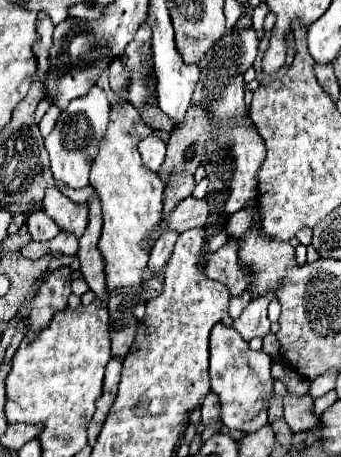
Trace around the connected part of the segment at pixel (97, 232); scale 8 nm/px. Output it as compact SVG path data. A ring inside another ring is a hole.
M95 193L89 199L89 225L79 241L79 251L77 251L77 259L81 263L81 275L83 279L89 283L91 291L107 301L107 287L105 287L105 275L103 275L103 257L99 255L97 249L97 241L101 237L101 225L103 225L103 217L101 217L101 201L99 195Z

